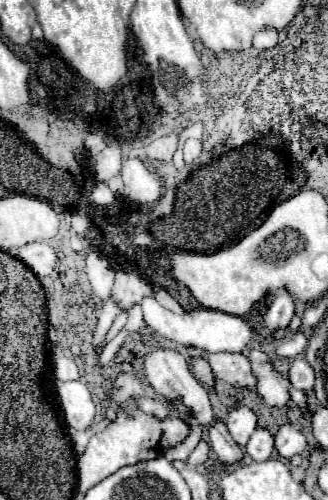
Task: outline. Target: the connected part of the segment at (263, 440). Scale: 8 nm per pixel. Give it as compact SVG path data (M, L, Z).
M257 428L257 430L253 432L253 436L249 438L247 446L245 446L245 454L247 454L251 460L255 460L255 462L263 462L263 460L267 460L267 458L271 456L273 448L275 448L275 446L273 446L273 436L269 434L269 430Z

